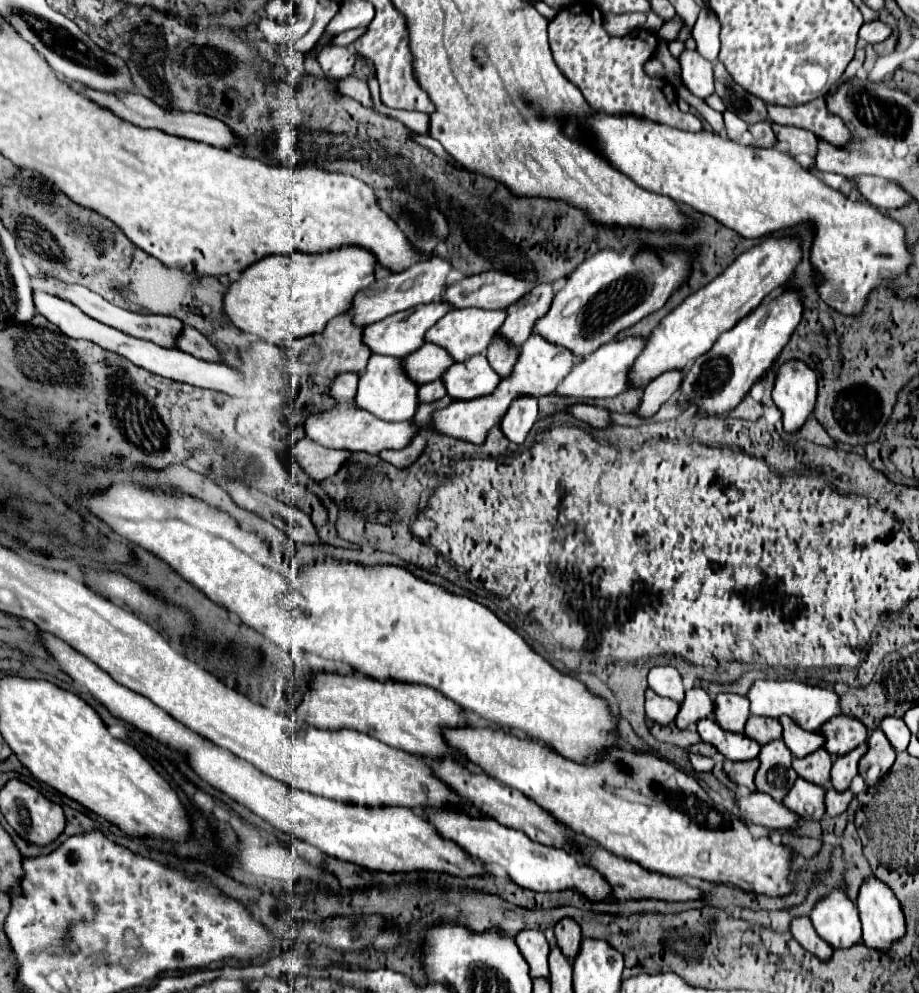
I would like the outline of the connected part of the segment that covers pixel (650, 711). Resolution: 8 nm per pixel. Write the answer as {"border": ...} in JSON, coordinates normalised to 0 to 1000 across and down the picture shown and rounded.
{"border":[[[707,693],[703,695],[703,721],[709,727],[729,729],[729,727],[733,727],[738,715],[740,715],[738,707],[733,707],[729,703],[720,703],[712,695],[707,695]]]}

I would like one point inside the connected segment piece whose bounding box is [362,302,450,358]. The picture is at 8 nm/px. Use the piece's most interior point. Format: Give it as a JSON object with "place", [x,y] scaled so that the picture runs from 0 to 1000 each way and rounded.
{"place":[433,337]}

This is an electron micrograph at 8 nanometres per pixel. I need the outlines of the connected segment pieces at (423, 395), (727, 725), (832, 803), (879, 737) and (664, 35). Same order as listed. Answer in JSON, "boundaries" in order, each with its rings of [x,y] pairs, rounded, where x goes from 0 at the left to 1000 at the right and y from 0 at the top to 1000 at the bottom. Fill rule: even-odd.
{"boundaries":[[[[474,383],[474,385],[457,389],[457,407],[466,407],[466,405],[479,403],[483,399],[485,399],[485,393],[483,393],[481,383]]],[[[781,699],[777,703],[779,727],[794,737],[810,737],[812,725],[816,723],[814,705],[803,699]]],[[[903,794],[901,800],[899,800],[899,820],[901,822],[912,822],[912,820],[921,818],[921,814],[927,808],[927,804],[929,804],[929,798],[927,796],[910,798],[908,794]]],[[[951,735],[945,745],[945,757],[936,765],[936,781],[945,792],[951,792],[973,769],[975,757],[960,735]]],[[[733,16],[731,20],[727,20],[727,22],[718,28],[716,36],[718,36],[720,40],[725,40],[725,42],[731,42],[731,40],[736,40],[736,36],[738,36],[738,32],[740,32],[740,26],[742,26],[742,20],[740,20],[738,16]]]]}

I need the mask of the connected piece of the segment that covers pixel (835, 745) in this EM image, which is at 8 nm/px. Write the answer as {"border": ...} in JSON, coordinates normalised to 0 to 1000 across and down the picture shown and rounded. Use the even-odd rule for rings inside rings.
{"border":[[[927,721],[905,723],[897,733],[892,733],[892,739],[899,743],[894,753],[908,761],[918,761],[942,747],[942,731]]]}

